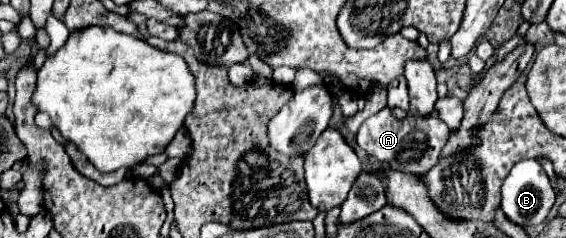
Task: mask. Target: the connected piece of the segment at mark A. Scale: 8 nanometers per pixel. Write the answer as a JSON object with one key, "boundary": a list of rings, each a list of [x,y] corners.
{"boundary":[[[385,107],[383,111],[371,115],[361,129],[357,131],[357,145],[371,157],[381,163],[387,163],[391,169],[401,173],[423,175],[439,161],[439,153],[449,139],[449,127],[439,121],[437,117],[415,117],[415,125],[411,127],[411,117],[399,121],[391,115],[391,109]]]}

